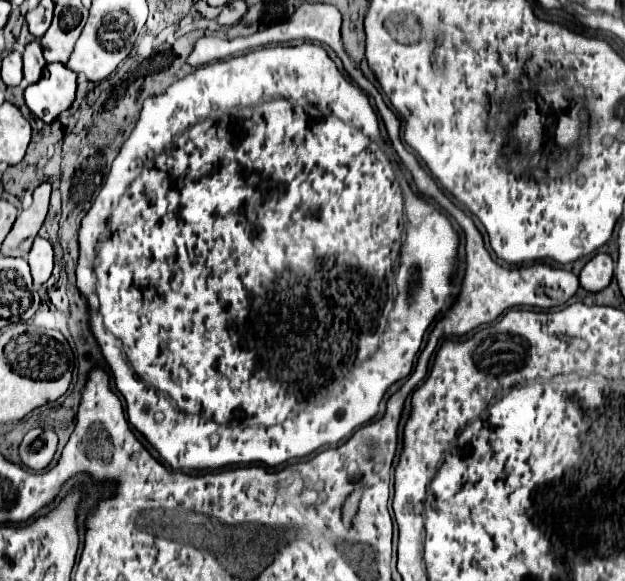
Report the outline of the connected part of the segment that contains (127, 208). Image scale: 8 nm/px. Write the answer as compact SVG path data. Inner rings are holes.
M306 42L298 46L260 48L242 56L200 66L182 80L174 82L164 94L146 98L132 134L124 142L102 190L98 192L92 208L82 220L76 286L80 294L84 294L88 300L88 324L114 378L114 386L126 400L128 422L152 444L152 448L166 460L172 470L216 470L234 464L266 464L270 468L276 468L286 462L302 460L318 448L334 446L342 440L348 440L354 430L368 424L378 414L386 390L394 382L410 374L414 358L422 344L422 336L426 334L438 312L442 312L446 300L452 294L452 274L458 266L460 238L442 210L413 193L404 173L392 168L384 146L374 142L372 138L382 136L378 116L374 114L368 96L360 90L356 82L348 80L336 68L336 64L330 60L322 46ZM214 116L216 120L200 124L202 120ZM106 220L110 236L102 238L106 232ZM398 254L398 296L390 302L390 298L384 298L384 294L394 274ZM276 424L284 424L284 430L266 430Z

